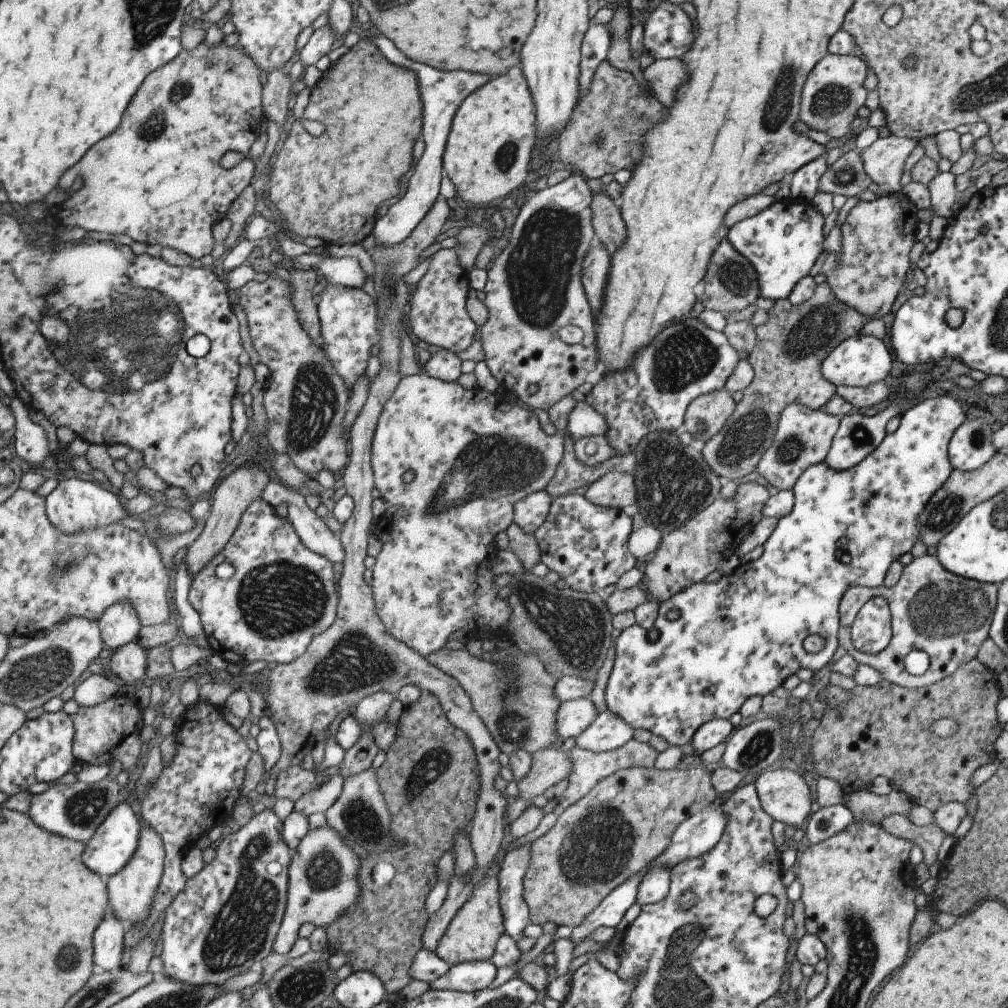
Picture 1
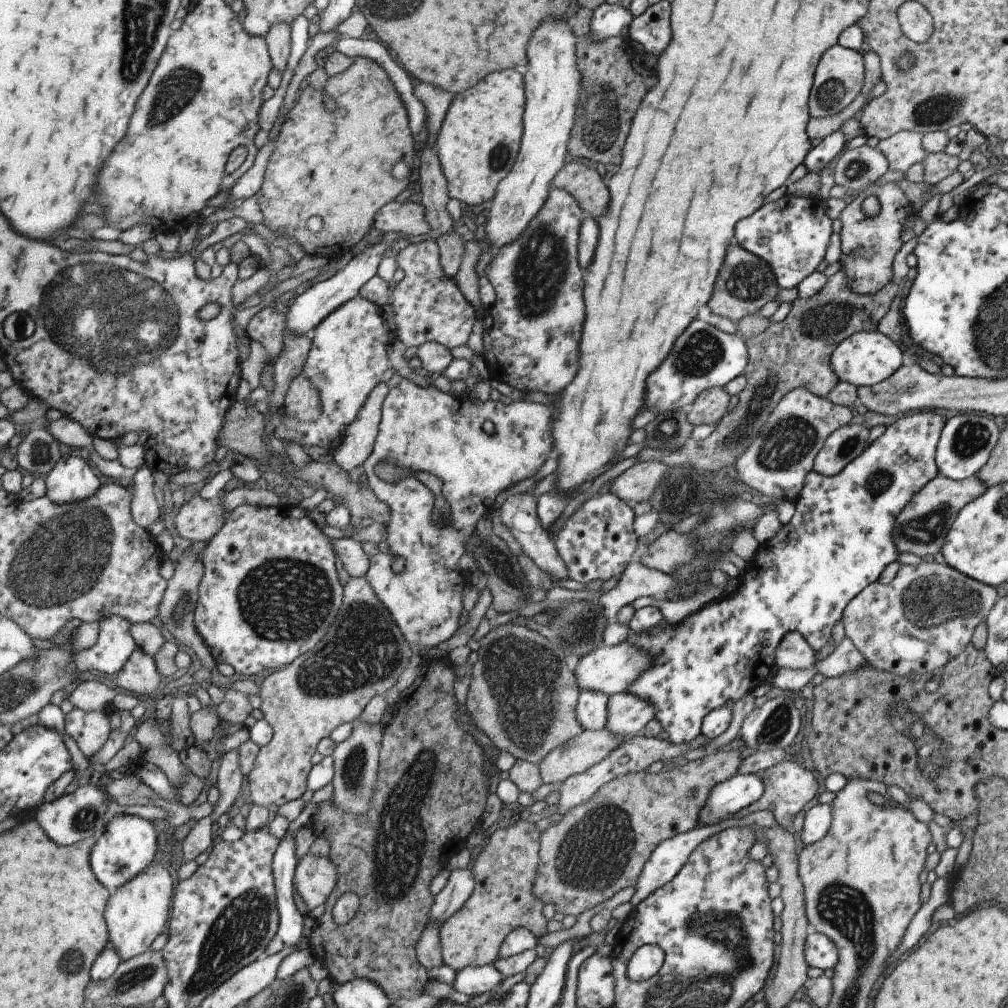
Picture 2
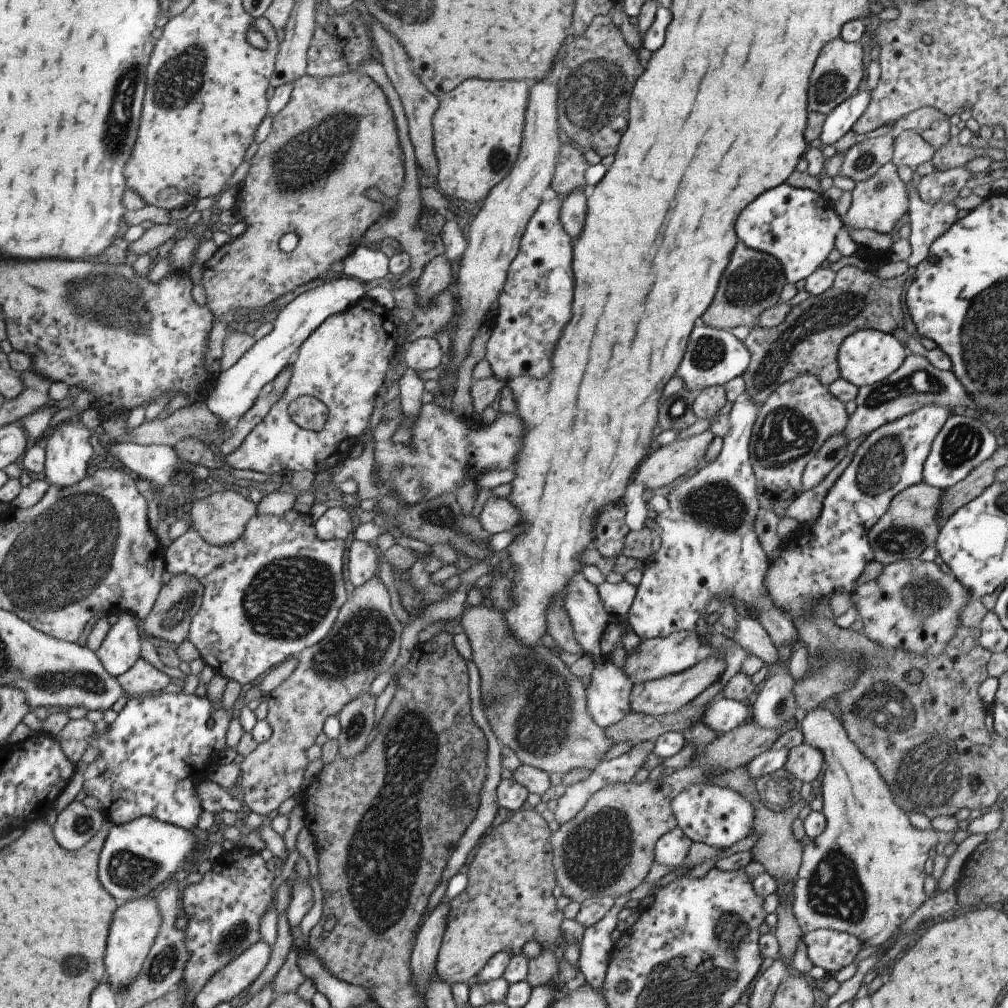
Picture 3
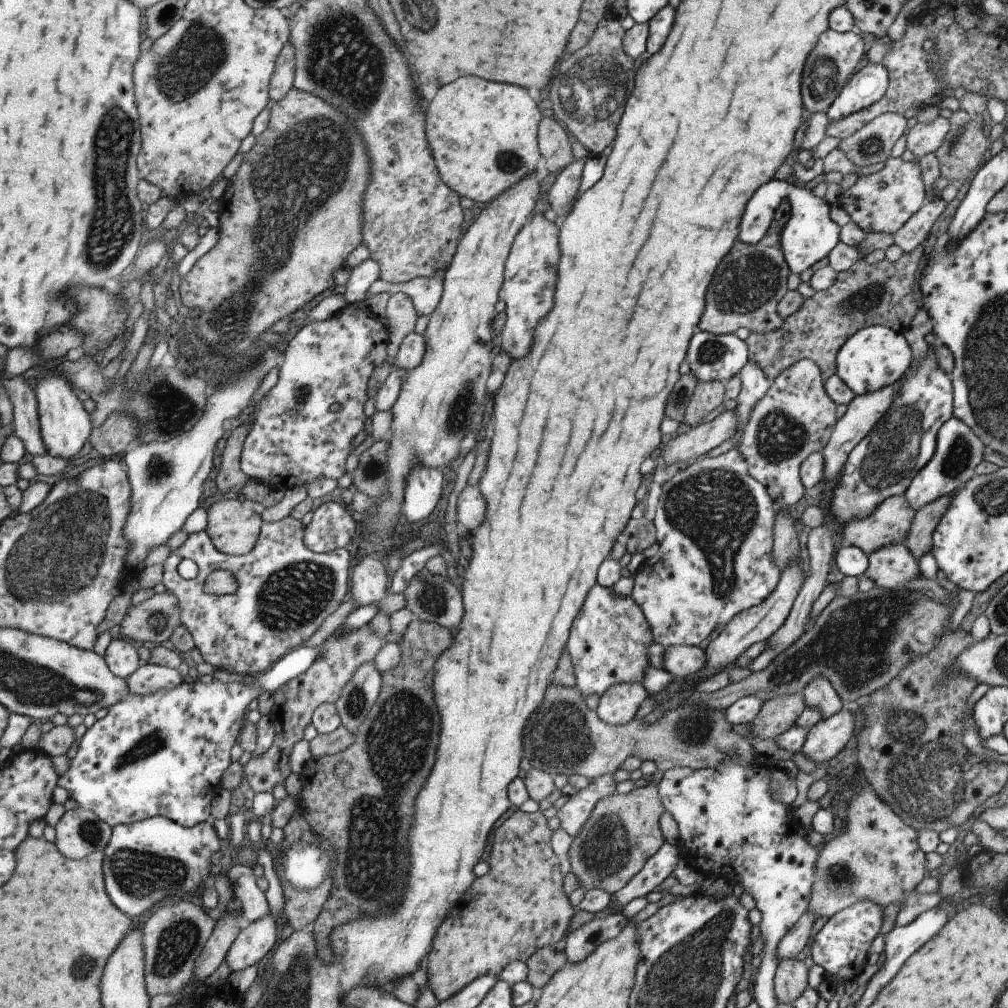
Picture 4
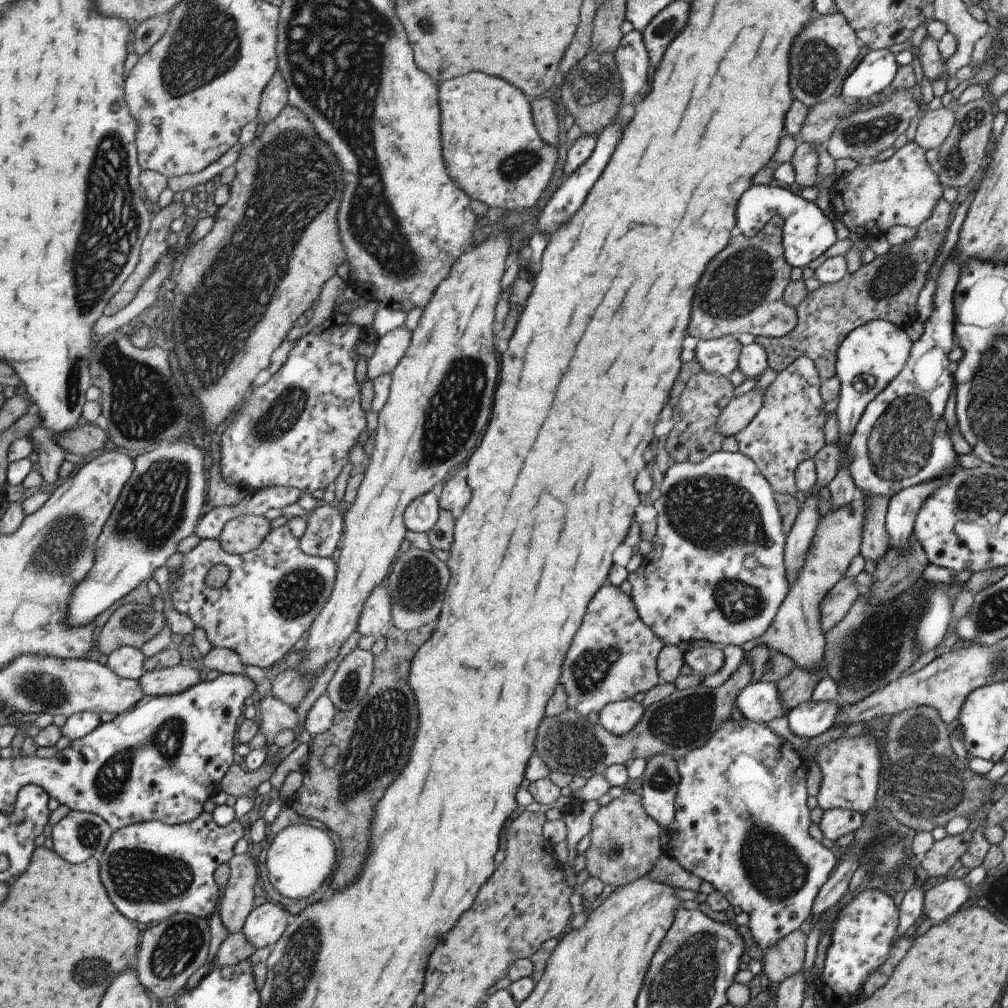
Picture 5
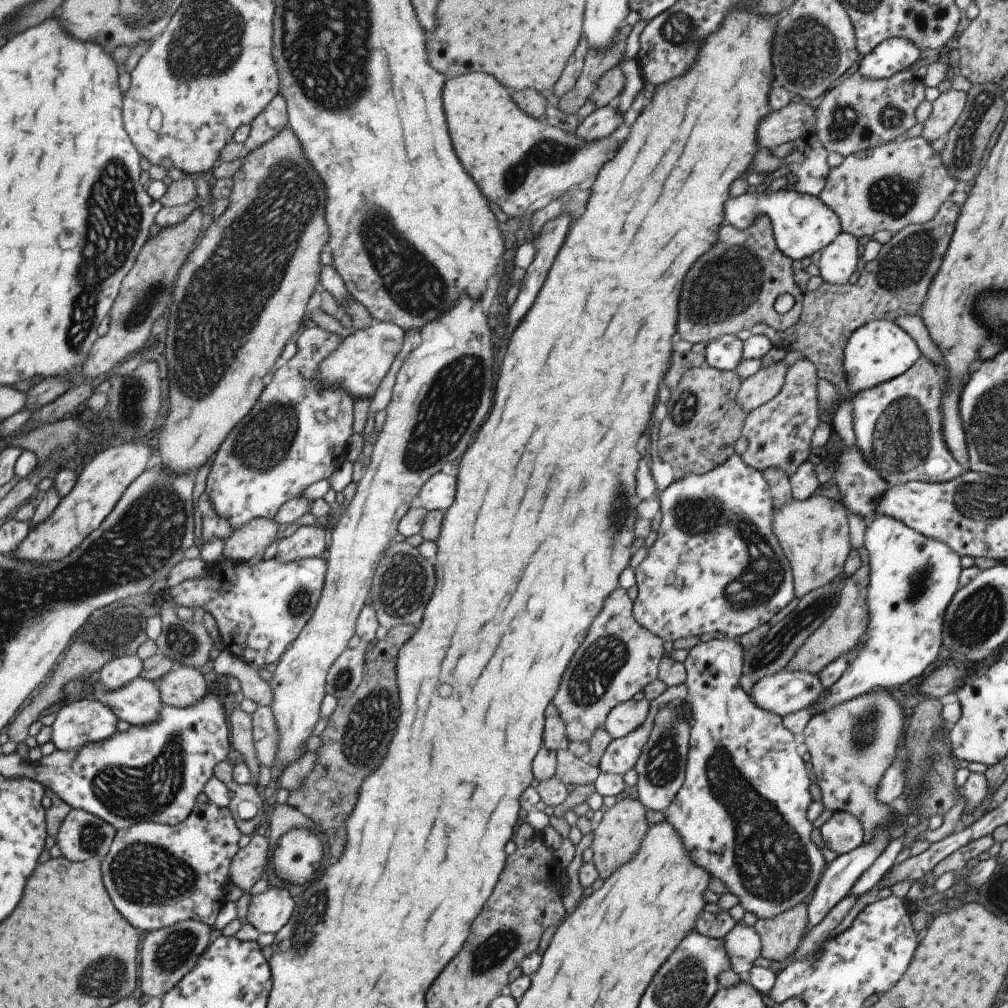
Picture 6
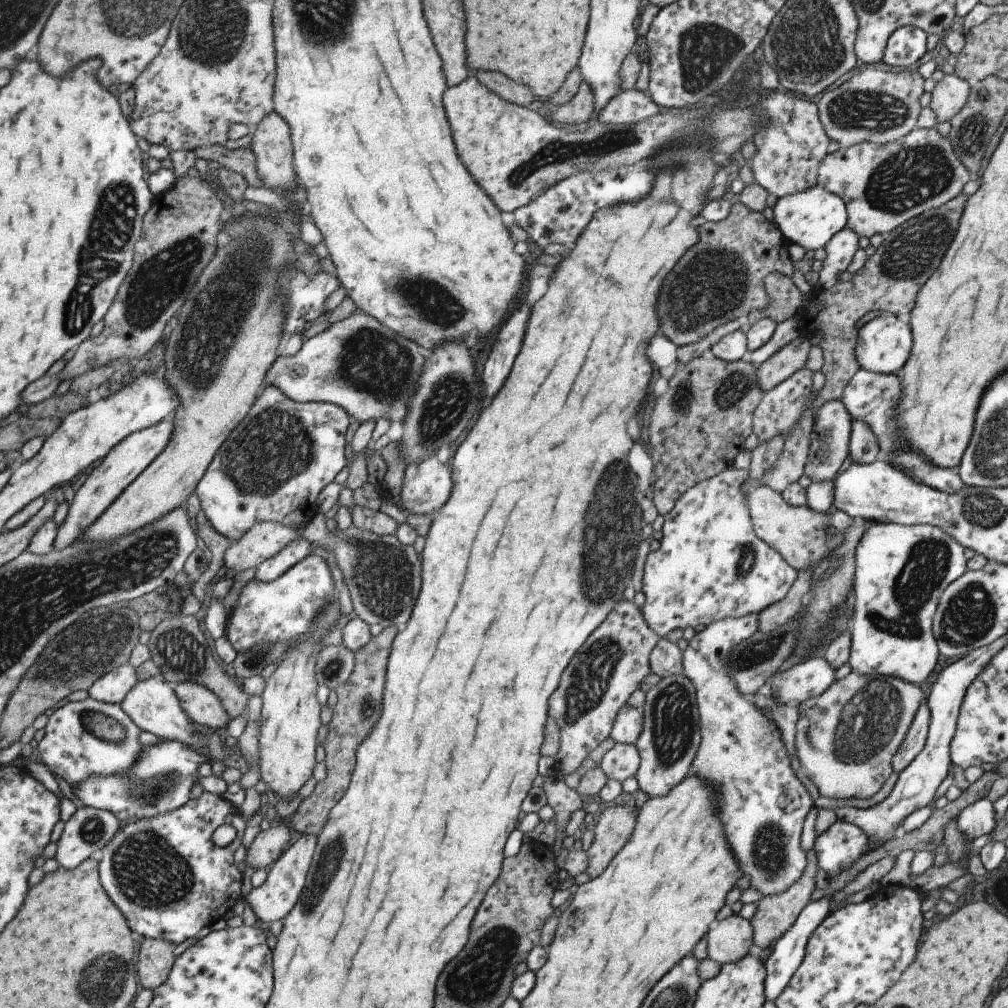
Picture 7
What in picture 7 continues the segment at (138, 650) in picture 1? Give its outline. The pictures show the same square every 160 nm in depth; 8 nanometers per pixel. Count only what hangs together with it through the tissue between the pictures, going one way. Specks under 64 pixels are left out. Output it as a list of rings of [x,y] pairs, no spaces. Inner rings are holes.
[[[185,681],[176,682],[172,686],[179,706],[193,723],[218,730],[232,720],[220,705],[220,700],[206,686]]]

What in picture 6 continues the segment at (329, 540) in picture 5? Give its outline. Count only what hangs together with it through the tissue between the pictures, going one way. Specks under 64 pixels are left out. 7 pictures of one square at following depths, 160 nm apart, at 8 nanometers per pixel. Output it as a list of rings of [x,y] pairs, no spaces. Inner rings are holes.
[[[323,520],[321,525],[302,525],[297,527],[290,536],[282,537],[277,544],[274,557],[280,561],[289,562],[321,556],[325,550],[329,528]]]

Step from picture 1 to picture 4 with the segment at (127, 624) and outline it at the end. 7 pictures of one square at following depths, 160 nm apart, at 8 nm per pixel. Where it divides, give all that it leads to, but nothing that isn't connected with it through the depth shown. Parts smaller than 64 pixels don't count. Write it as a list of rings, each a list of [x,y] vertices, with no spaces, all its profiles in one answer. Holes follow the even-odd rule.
[[[114,635],[102,658],[113,675],[125,679],[131,676],[141,664],[137,649],[138,646],[133,642]]]

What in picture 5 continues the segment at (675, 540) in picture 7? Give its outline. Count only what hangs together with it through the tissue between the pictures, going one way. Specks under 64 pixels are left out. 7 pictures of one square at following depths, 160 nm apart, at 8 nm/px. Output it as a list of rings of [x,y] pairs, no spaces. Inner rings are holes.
[[[718,454],[705,458],[697,463],[677,463],[673,464],[663,474],[663,480],[658,484],[659,497],[653,502],[653,507],[657,511],[655,516],[656,532],[651,538],[651,551],[642,557],[641,564],[635,572],[628,575],[628,582],[631,586],[630,598],[635,606],[635,612],[653,635],[661,640],[663,645],[677,646],[679,642],[691,642],[703,639],[711,643],[732,644],[739,647],[744,642],[757,640],[761,634],[765,634],[767,628],[771,626],[775,614],[785,599],[788,590],[787,578],[785,578],[785,532],[781,526],[781,518],[777,511],[774,500],[774,493],[771,491],[765,478],[761,476],[757,466],[746,457],[740,455]],[[735,545],[743,545],[745,552],[749,554],[749,564],[739,564],[739,550],[735,550]]]

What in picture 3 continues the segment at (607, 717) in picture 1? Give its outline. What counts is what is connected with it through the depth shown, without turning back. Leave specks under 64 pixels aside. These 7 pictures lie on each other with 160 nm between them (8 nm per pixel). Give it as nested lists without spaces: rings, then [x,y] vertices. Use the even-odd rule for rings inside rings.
[[[711,647],[711,654],[707,658],[699,660],[695,666],[687,670],[655,680],[635,683],[633,688],[631,688],[631,694],[629,694],[631,712],[645,714],[645,716],[659,716],[661,714],[673,713],[676,709],[680,709],[681,706],[693,700],[705,688],[720,678],[725,668],[725,652],[720,648]]]

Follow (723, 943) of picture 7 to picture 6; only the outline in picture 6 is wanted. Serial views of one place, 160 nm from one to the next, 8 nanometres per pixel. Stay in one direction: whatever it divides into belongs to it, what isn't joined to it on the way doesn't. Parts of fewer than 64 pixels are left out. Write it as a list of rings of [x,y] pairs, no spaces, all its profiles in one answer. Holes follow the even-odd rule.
[[[738,922],[735,926],[724,935],[723,938],[724,949],[730,960],[731,970],[739,976],[739,981],[742,983],[749,982],[749,976],[747,976],[749,968],[752,967],[753,960],[760,956],[760,938],[753,930],[753,924],[745,924]]]

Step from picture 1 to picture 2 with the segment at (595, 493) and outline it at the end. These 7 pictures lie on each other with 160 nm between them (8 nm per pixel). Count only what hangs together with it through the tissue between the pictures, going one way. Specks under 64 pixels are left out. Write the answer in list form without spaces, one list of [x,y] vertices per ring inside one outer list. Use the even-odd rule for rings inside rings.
[[[654,460],[638,462],[631,468],[627,468],[623,474],[619,474],[613,482],[607,482],[602,491],[607,491],[625,504],[633,506],[634,503],[649,500],[655,486],[661,482],[661,478],[667,472],[667,465]]]

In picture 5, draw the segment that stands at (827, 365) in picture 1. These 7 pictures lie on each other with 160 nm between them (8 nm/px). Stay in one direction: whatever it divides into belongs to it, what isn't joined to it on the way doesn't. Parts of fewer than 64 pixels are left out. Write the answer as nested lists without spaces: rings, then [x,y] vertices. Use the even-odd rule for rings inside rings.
[[[876,319],[855,328],[837,348],[835,375],[840,385],[840,392],[835,415],[837,441],[841,444],[841,456],[839,456],[841,462],[833,481],[827,486],[830,495],[828,502],[830,510],[839,510],[841,506],[860,497],[859,490],[855,488],[853,480],[849,477],[849,440],[866,406],[885,389],[885,386],[889,385],[889,382],[893,381],[893,378],[897,377],[905,365],[911,346],[912,342],[903,328],[887,320]]]

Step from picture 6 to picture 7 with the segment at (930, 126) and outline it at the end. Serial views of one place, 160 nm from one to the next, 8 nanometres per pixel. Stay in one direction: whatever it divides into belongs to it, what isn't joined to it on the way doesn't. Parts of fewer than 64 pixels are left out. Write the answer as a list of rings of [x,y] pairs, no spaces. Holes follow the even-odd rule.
[[[944,75],[936,82],[930,92],[928,107],[933,111],[936,124],[947,122],[965,104],[970,91],[971,82],[959,78],[959,76]]]

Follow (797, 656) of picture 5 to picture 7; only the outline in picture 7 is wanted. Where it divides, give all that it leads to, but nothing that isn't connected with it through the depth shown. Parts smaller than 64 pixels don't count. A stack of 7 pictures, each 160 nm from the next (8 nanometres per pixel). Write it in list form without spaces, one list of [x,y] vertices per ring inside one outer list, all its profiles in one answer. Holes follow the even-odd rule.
[[[765,485],[753,486],[746,493],[746,505],[756,537],[779,552],[789,566],[799,573],[808,567],[815,567],[823,558],[827,557],[831,562],[834,552],[827,553],[827,526],[830,525],[827,513],[815,512],[807,505],[791,506],[780,493]]]

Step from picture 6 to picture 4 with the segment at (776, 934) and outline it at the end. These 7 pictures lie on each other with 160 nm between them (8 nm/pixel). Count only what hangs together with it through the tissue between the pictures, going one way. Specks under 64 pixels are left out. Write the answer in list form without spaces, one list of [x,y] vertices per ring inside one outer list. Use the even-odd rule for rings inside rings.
[[[801,956],[785,958],[777,964],[773,978],[773,993],[777,1003],[793,1004],[807,987],[807,972]]]

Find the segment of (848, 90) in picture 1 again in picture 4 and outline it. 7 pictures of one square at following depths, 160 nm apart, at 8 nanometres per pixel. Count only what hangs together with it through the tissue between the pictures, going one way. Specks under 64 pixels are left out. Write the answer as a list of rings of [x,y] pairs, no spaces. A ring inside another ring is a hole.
[[[827,30],[825,34],[821,34],[801,72],[801,100],[805,110],[813,114],[825,113],[841,92],[841,88],[849,82],[863,54],[863,40],[853,30],[841,33]]]

